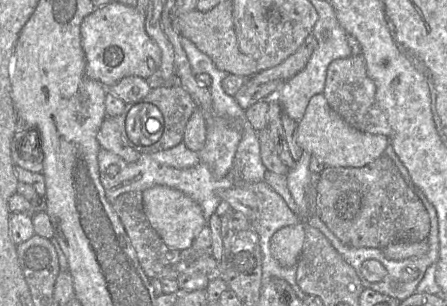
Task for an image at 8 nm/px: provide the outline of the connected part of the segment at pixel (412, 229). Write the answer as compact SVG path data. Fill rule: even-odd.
M383 155L361 168L326 166L323 172L315 178L318 217L344 245L383 250L391 244L415 243L428 237L429 215L389 157Z

